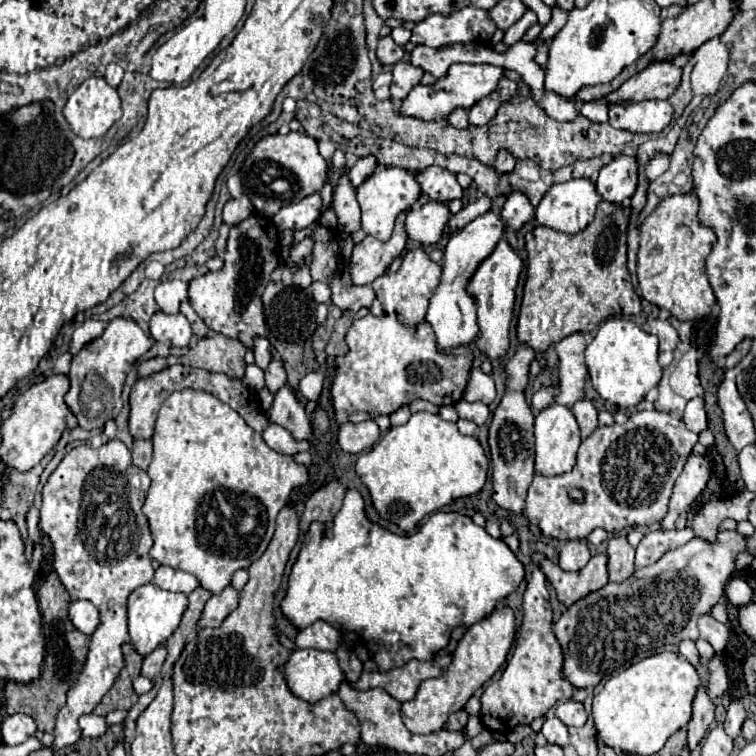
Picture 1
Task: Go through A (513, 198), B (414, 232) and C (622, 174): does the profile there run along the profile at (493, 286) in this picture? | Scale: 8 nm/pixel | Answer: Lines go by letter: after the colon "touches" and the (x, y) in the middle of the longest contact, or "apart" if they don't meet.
A: touches (509, 244)
B: apart
C: apart

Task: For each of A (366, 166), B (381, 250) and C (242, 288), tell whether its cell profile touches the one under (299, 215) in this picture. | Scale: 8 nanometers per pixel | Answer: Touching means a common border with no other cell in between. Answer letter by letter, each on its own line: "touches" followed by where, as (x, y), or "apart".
A: apart
B: apart
C: touches (275, 225)

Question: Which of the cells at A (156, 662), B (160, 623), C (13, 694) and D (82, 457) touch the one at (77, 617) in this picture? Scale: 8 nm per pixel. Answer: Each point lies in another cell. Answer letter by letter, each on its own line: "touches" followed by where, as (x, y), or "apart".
A: apart
B: apart
C: touches (73, 623)
D: touches (95, 607)

